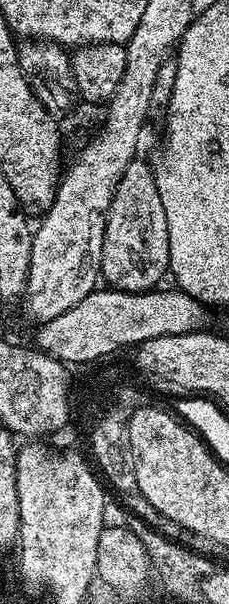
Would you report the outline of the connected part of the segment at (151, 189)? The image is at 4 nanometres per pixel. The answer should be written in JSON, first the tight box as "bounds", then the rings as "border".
{"bounds":[101,158,169,292],"border":[[[142,158],[132,160],[117,182],[113,202],[109,206],[105,222],[104,249],[101,251],[101,276],[112,289],[121,292],[149,292],[160,287],[159,284],[168,275],[169,262],[169,222],[165,218],[165,206],[161,206],[161,194],[157,190],[155,173]]]}

